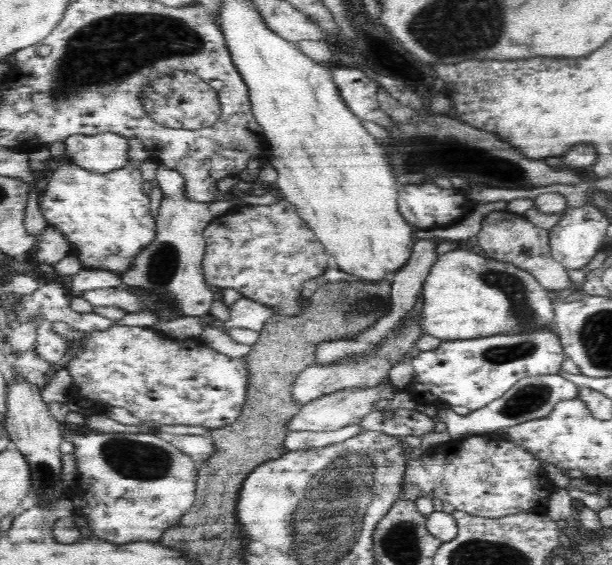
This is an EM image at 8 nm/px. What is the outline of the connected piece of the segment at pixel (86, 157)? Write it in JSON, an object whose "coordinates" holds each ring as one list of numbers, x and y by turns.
{"coordinates":[[114,132,72,134,65,140,65,154,86,170,106,174,130,163,128,139]]}

